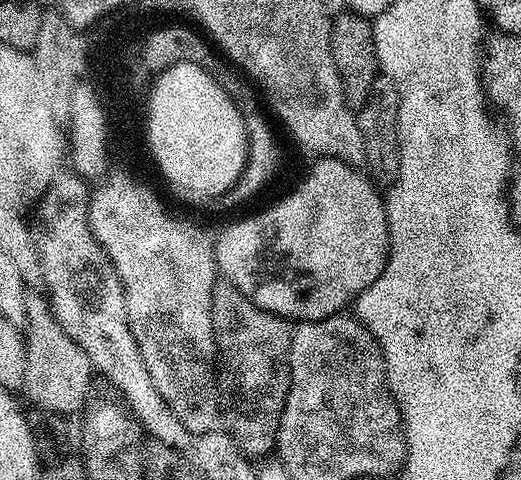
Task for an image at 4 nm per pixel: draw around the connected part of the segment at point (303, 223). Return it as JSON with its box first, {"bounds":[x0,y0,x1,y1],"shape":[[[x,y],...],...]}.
{"bounds":[215,156,389,322],"shape":[[[321,156],[316,161],[317,163],[306,172],[305,179],[286,198],[279,199],[274,206],[269,206],[266,210],[251,215],[250,218],[241,218],[238,222],[223,227],[221,235],[216,235],[215,238],[215,253],[220,277],[224,281],[230,282],[235,288],[239,288],[239,292],[243,292],[243,296],[250,298],[259,308],[272,314],[278,314],[280,318],[297,322],[318,322],[324,318],[331,318],[334,314],[342,313],[348,302],[350,305],[368,286],[375,284],[375,280],[379,280],[389,259],[389,225],[387,224],[387,212],[382,191],[378,189],[368,173],[362,172],[356,166],[350,166],[343,160]]]}

